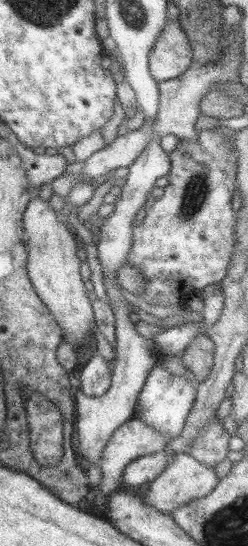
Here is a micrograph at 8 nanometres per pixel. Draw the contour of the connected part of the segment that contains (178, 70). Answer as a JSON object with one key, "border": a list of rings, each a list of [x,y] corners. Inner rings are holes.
{"border":[[[170,20],[164,24],[163,30],[158,34],[157,40],[149,51],[148,61],[150,64],[150,74],[158,83],[168,79],[174,80],[193,67],[193,49],[189,44],[188,36],[183,30],[180,21]]]}

